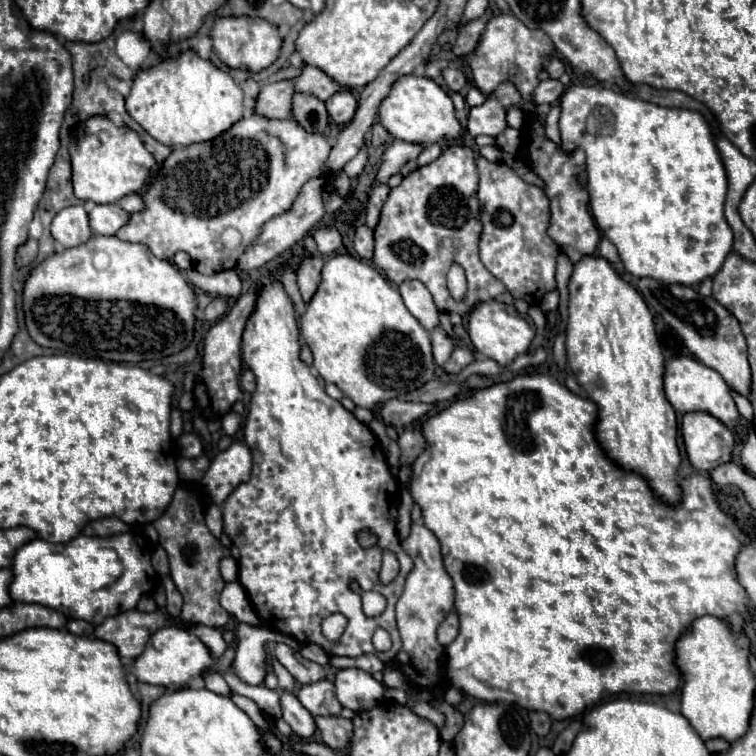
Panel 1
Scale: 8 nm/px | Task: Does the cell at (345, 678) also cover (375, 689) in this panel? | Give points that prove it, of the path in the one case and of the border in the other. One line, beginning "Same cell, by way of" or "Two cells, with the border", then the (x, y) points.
Same cell, by way of (352, 680)

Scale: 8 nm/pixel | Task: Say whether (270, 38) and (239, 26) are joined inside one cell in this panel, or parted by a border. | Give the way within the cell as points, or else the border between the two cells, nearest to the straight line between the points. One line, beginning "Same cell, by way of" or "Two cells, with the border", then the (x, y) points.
Same cell, by way of (243, 24)

